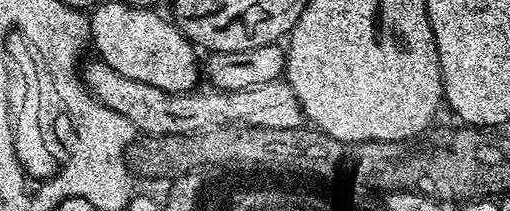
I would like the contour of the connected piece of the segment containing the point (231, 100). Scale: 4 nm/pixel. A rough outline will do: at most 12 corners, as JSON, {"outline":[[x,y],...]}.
{"outline":[[83,62],[98,103],[152,139],[220,125],[306,121],[284,79],[233,93],[167,93]]}

